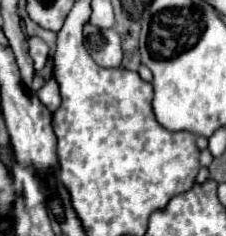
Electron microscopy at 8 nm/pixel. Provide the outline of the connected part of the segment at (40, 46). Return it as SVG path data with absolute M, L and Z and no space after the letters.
M30 37L28 45L30 45L30 57L34 61L34 69L40 71L46 65L48 57L50 57L50 49L48 49L48 45L40 37Z

